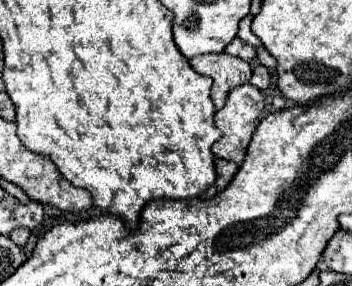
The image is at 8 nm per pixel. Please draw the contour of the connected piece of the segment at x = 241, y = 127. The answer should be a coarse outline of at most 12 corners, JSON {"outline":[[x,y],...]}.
{"outline":[[238,86],[214,122],[218,158],[242,164],[264,110],[264,96]]}

